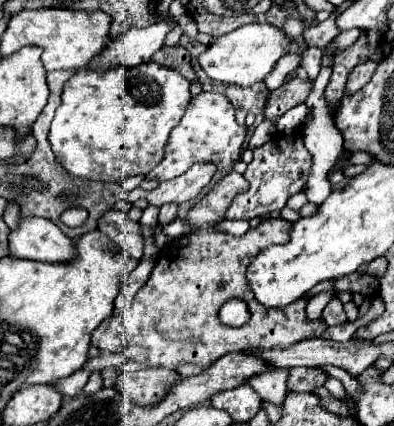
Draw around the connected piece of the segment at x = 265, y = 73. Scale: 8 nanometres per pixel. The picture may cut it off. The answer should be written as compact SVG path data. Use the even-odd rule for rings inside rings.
M254 22L216 38L212 48L208 46L208 50L200 54L200 66L212 80L218 80L224 84L236 84L236 86L252 86L256 82L264 82L274 70L274 64L284 54L290 54L290 52L302 54L306 48L308 46L302 36L292 38L278 26Z

